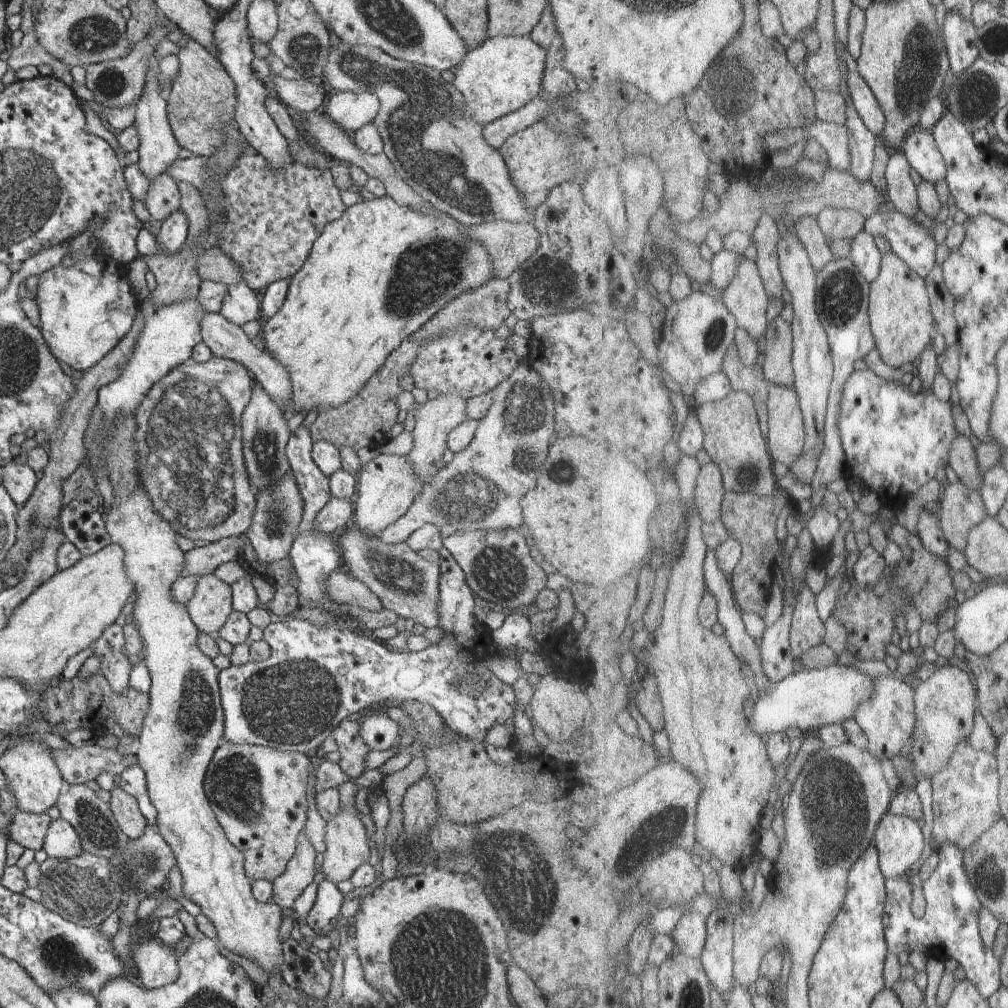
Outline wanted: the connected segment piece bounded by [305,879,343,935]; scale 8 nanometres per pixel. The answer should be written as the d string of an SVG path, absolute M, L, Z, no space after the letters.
M327 879L322 880L318 886L316 902L308 912L305 922L317 935L322 935L324 928L339 919L342 901L343 895L338 890L337 884Z

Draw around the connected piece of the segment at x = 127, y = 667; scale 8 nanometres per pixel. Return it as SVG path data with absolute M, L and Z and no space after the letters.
M116 623L106 628L102 636L90 644L92 656L100 660L100 674L110 680L112 690L118 694L130 688L129 675L132 665L124 654L124 644L123 628Z

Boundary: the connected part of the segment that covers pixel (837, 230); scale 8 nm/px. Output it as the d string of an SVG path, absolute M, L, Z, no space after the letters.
M830 207L819 215L819 222L831 239L852 239L867 231L868 219L858 210Z

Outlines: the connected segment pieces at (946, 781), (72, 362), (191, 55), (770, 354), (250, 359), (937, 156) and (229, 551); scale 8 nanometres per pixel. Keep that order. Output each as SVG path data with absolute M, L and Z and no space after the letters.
M970 740L962 742L949 766L938 772L933 781L935 825L933 836L941 845L960 844L970 849L1004 817L1002 790L1004 774L1000 774L998 756L993 751L979 750Z
M92 239L86 250L72 252L70 257L74 261L72 266L64 267L61 264L58 264L58 266L54 266L51 270L48 270L39 276L38 292L36 292L38 295L36 296L36 303L38 303L38 308L40 309L39 330L42 332L44 341L48 344L48 348L50 348L50 351L59 362L65 362L68 366L72 367L73 370L84 372L84 370L89 370L92 366L95 366L98 362L101 362L102 358L105 358L106 354L109 354L112 350L114 350L120 340L122 340L122 338L124 338L124 336L132 330L134 320L136 316L138 316L138 312L140 310L140 304L138 303L137 295L132 291L132 286L130 286L129 281L127 280L128 266L118 263L114 260L114 258L110 258L110 256L108 256L108 254L100 248L99 241Z
M186 35L182 40L185 45L177 46L179 51L176 53L180 71L173 82L172 93L168 101L169 124L171 125L172 134L181 149L187 149L200 157L208 157L224 146L226 124L235 123L236 90L234 90L235 86L232 78L213 54L210 54L206 48L203 48L198 42Z
M786 318L774 320L770 326L765 360L766 377L773 384L795 387L797 382L796 366L796 336L793 322Z
M207 310L200 324L204 344L210 348L214 356L231 359L246 366L253 381L262 386L262 389L276 402L280 408L289 409L292 404L292 382L288 370L255 340L250 340L246 332L236 324L226 321L222 314L215 310Z
M914 130L905 141L903 150L924 180L932 183L947 181L949 163L932 130Z
M236 535L234 538L222 538L203 548L195 547L184 554L184 570L180 577L207 576L213 574L222 564L242 560L244 542Z

